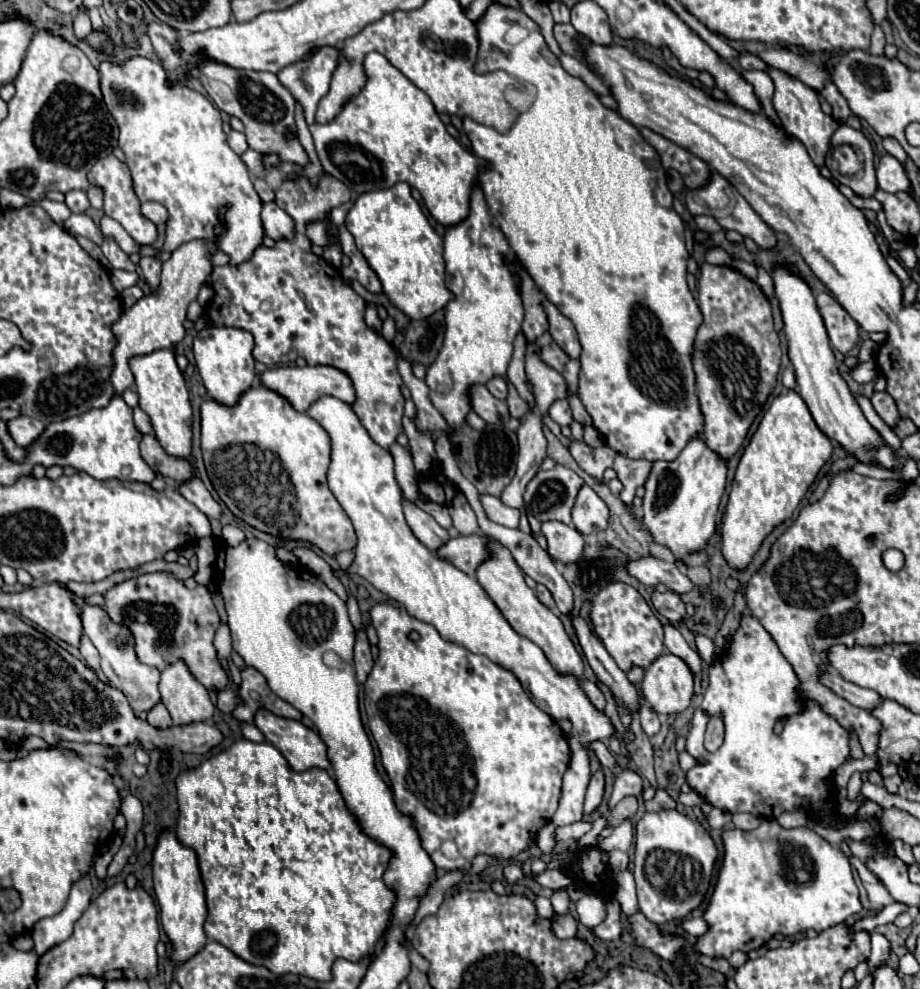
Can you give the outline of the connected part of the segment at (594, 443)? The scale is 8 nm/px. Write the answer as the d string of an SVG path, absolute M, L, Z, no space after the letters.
M592 426L584 427L583 439L592 448L596 448L603 443L598 431Z

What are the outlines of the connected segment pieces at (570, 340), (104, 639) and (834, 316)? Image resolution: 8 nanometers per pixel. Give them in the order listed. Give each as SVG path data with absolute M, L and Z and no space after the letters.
M544 302L544 310L548 314L550 334L554 342L558 342L570 358L578 358L582 346L578 344L578 334L574 332L574 324L570 324L570 318L562 316L562 312L558 312L558 308L550 302Z
M78 600L78 614L82 620L84 634L94 642L96 650L100 652L102 672L106 674L110 684L120 692L124 692L134 712L142 712L142 710L148 712L156 702L160 702L160 692L158 692L160 670L150 668L138 660L134 652L134 636L130 636L130 630L122 624L110 624L110 616L106 616L106 610L102 606L90 606L88 602Z
M828 292L816 294L816 300L818 300L820 314L824 318L832 348L842 354L848 354L860 340L858 322Z

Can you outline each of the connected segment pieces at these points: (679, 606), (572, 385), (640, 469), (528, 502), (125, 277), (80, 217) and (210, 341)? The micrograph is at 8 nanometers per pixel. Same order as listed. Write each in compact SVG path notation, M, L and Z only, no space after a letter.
M654 590L652 592L652 606L670 624L680 624L680 622L690 620L690 616L686 614L686 606L676 592L670 592L670 590L658 592L658 590Z
M570 360L562 372L562 376L566 378L568 382L568 390L570 394L576 394L578 390L578 374L580 374L580 362L578 360Z
M618 454L612 468L618 472L618 478L624 484L624 490L620 492L622 502L632 506L634 492L638 486L642 486L646 482L650 468L652 468L652 462L650 460L630 460L630 458Z
M556 464L552 470L538 470L524 492L524 510L538 522L560 520L570 524L570 512L584 480L566 466Z
M112 270L110 280L112 280L112 286L114 286L118 292L122 292L124 288L134 286L134 284L138 282L138 274L136 274L136 272L124 272L124 270Z
M72 214L66 222L64 222L64 228L66 228L66 232L70 232L72 236L86 236L86 238L90 238L92 242L96 242L96 244L102 244L102 232L100 232L100 228L92 222L92 218L90 216L86 216L86 214Z
M210 326L196 334L194 358L196 358L198 372L202 376L202 382L208 390L210 398L232 406L238 400L238 396L252 386L252 382L256 378L252 350L254 350L254 336L250 336L250 332L246 332L242 328Z

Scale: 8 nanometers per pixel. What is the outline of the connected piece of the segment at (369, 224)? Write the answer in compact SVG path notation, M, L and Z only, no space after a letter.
M406 182L360 194L346 216L346 228L352 232L356 246L366 256L370 268L378 274L390 302L406 316L424 320L454 300L454 294L446 286L442 238L430 226Z

